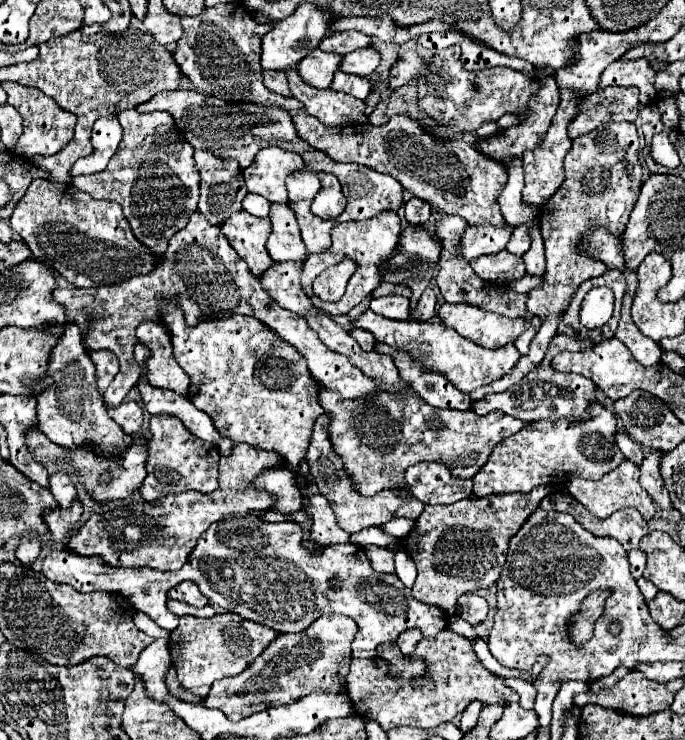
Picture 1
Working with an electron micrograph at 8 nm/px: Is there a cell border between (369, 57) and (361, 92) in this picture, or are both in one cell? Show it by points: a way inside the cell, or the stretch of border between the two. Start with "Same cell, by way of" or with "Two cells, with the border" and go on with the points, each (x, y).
Two cells, with the border (339, 69), (342, 72), (347, 72), (348, 74), (353, 74), (361, 77), (369, 77)

